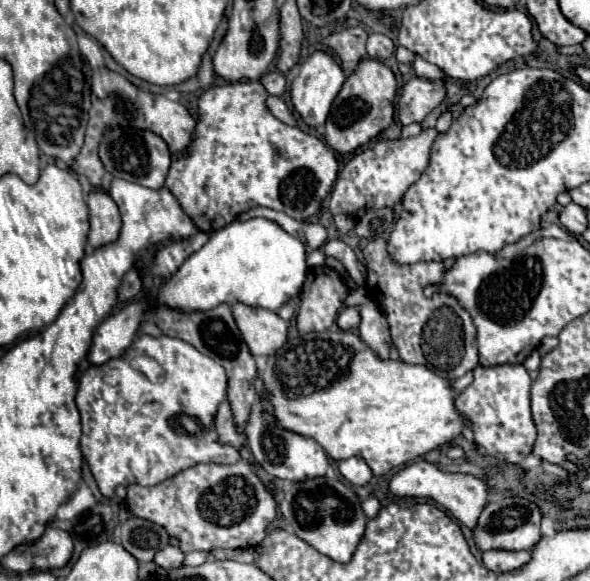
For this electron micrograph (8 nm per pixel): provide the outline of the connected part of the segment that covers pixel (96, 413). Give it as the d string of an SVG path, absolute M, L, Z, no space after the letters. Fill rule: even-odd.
M141 334L125 356L85 370L75 396L83 426L81 452L101 494L113 498L119 484L153 486L199 462L237 462L239 452L219 444L215 430L211 430L213 416L225 400L225 392L227 376L223 366L191 344L169 336L153 338ZM141 354L155 358L163 366L163 384L151 384L129 366L131 358Z

